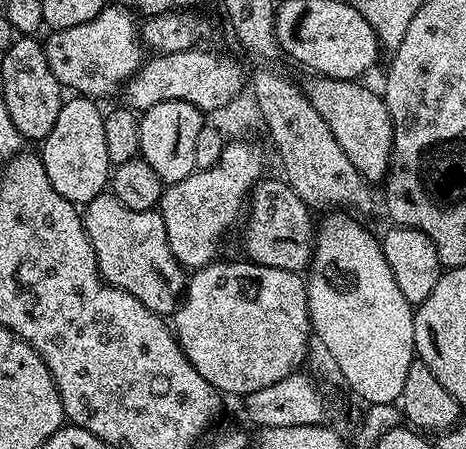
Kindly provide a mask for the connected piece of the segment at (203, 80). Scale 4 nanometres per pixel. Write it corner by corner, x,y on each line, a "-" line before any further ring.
197,46
182,50
178,54
153,55
141,63
137,72
123,85
123,103
133,110
143,110
158,106
158,102
190,102
200,112
211,114
227,109
229,102
243,93
246,78
242,76
239,64
228,56
219,56
216,52
203,52

